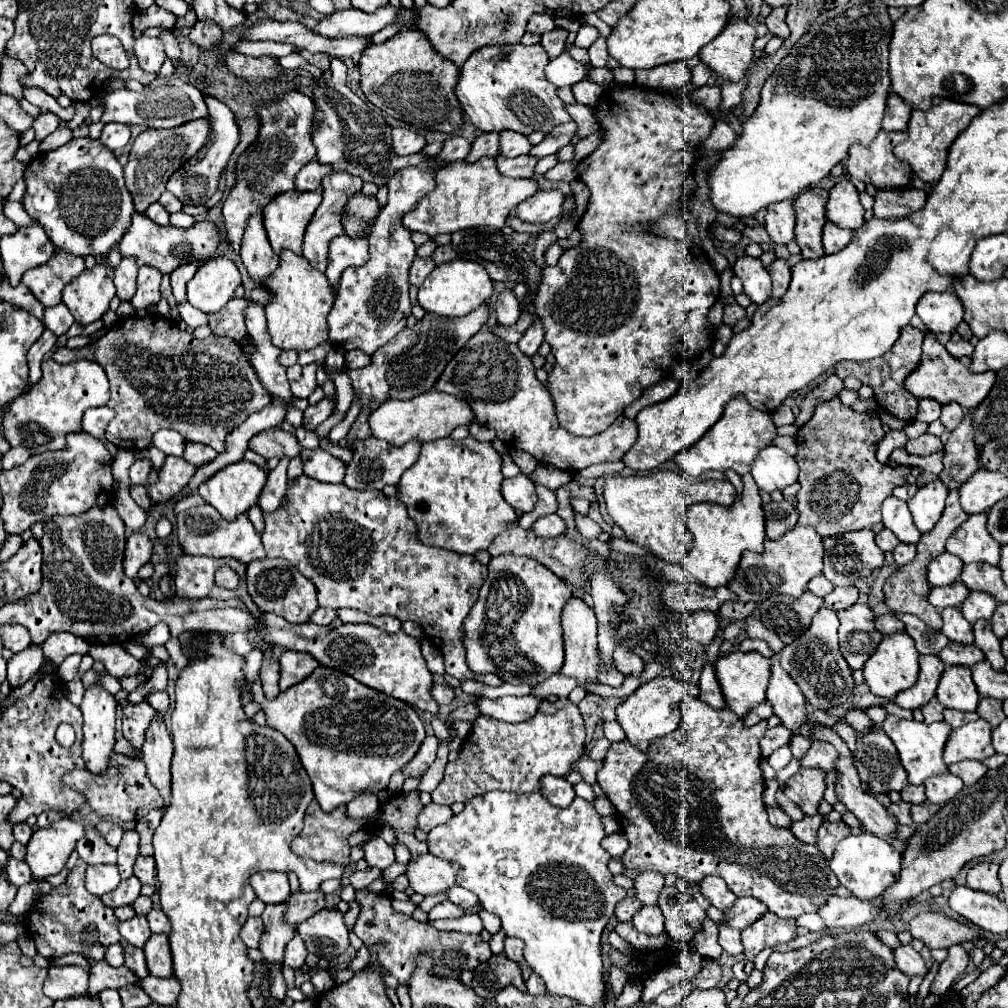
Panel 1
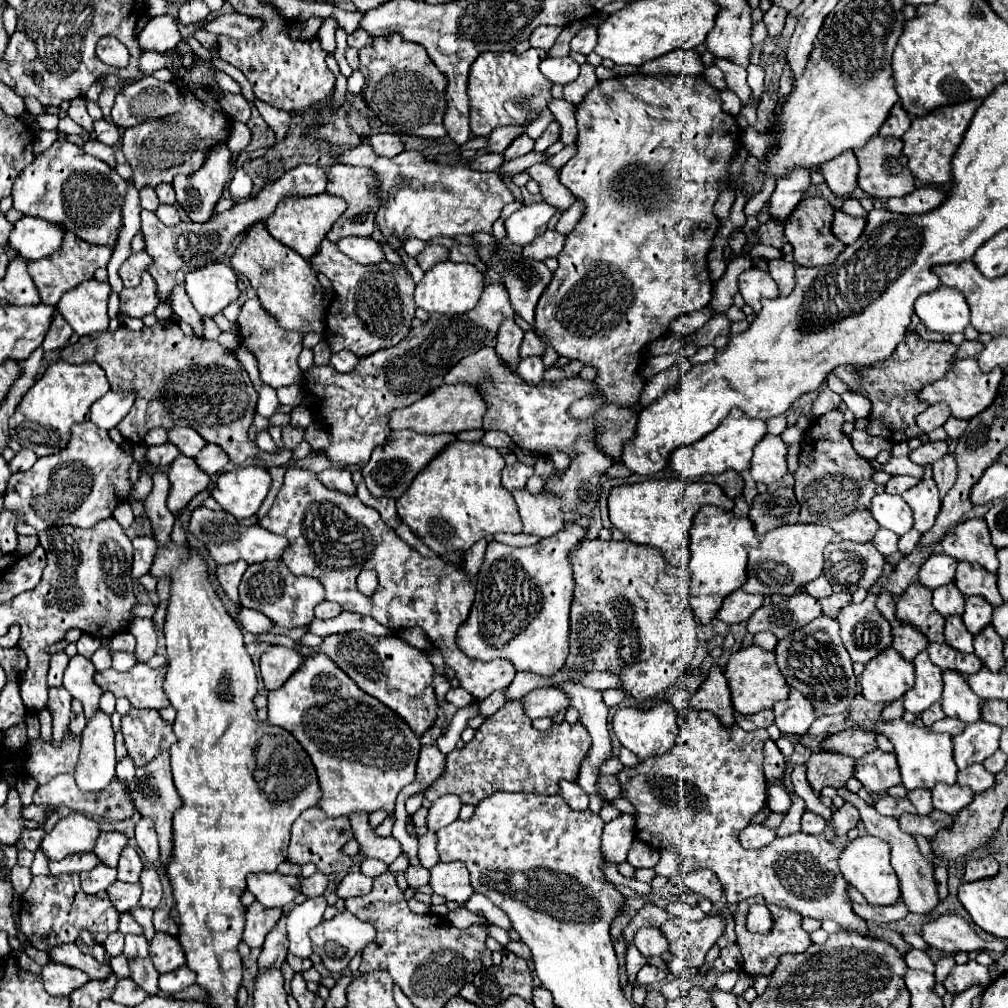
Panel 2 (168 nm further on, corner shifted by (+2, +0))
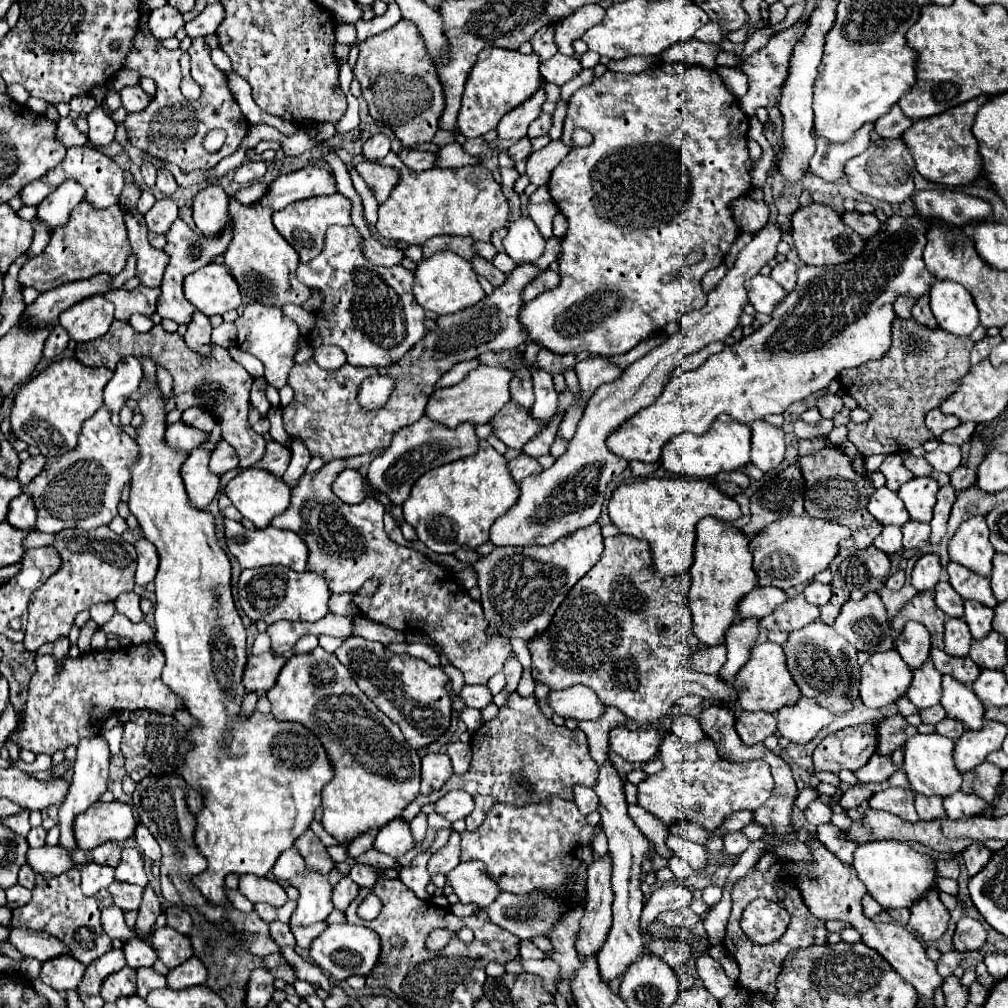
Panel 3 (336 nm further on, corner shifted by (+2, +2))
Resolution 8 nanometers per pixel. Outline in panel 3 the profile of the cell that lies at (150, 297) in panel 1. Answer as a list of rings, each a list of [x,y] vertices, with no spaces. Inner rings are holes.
[[[137,286],[135,290],[111,290],[105,294],[109,302],[115,304],[115,318],[129,320],[135,312],[143,316],[151,316],[155,312],[155,302],[159,296],[159,288],[145,288]]]

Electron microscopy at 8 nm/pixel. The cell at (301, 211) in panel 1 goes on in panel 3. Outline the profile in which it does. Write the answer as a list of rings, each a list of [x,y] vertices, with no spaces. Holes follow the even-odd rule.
[[[341,194],[317,196],[317,198],[307,198],[307,200],[301,200],[301,202],[293,202],[293,204],[285,206],[283,210],[273,212],[273,224],[275,224],[277,232],[297,250],[301,262],[309,262],[317,254],[321,254],[325,230],[329,226],[333,226],[333,224],[349,226],[351,224],[349,212],[351,212],[351,202],[345,196],[341,196]]]

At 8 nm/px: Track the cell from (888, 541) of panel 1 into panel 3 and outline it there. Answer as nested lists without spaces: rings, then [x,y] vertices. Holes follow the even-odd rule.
[[[883,526],[883,532],[875,538],[875,546],[879,548],[879,550],[883,550],[885,554],[897,554],[903,546],[901,546],[901,538],[903,538],[903,534],[901,534],[901,528],[897,528],[897,526]]]

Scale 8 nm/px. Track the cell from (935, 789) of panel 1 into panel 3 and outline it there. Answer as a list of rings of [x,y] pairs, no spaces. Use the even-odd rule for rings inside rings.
[[[959,790],[951,796],[945,796],[943,806],[949,818],[967,818],[981,814],[987,808],[987,802],[977,798],[977,794],[965,794]]]

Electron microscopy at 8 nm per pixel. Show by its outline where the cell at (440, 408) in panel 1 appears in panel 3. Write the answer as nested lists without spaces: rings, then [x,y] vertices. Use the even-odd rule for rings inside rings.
[[[481,364],[471,374],[467,374],[467,378],[463,378],[463,382],[449,386],[449,388],[435,390],[427,402],[425,416],[447,426],[447,428],[457,428],[463,422],[471,422],[475,426],[485,424],[487,418],[493,418],[493,414],[497,414],[505,406],[505,402],[511,398],[511,394],[509,394],[509,380],[511,378],[513,378],[513,374],[505,366]]]

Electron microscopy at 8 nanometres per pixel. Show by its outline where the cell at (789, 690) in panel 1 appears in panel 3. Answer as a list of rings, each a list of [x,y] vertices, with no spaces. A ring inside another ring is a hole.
[[[801,696],[797,704],[783,706],[777,712],[777,732],[795,744],[807,744],[815,734],[829,726],[835,716],[819,706],[813,698]]]

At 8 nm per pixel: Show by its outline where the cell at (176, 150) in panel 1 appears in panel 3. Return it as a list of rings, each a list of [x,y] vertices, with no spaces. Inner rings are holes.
[[[145,12],[145,16],[139,22],[139,28],[133,36],[133,44],[131,44],[129,58],[125,60],[125,68],[137,70],[141,76],[153,78],[157,82],[157,92],[155,92],[153,102],[145,108],[145,112],[127,114],[127,118],[123,122],[123,126],[127,128],[127,136],[135,148],[153,154],[159,160],[175,160],[175,164],[185,172],[209,170],[219,160],[231,156],[239,148],[241,140],[249,132],[249,122],[241,114],[239,104],[235,102],[235,98],[231,96],[231,92],[227,88],[227,76],[211,62],[209,48],[205,46],[203,38],[193,40],[193,44],[189,48],[191,76],[201,86],[201,96],[197,100],[189,100],[181,94],[181,88],[179,88],[181,86],[181,70],[179,70],[181,50],[175,50],[175,52],[167,50],[159,40],[155,40],[155,36],[147,32],[149,30],[147,16],[149,16],[149,12]],[[213,128],[225,130],[227,142],[223,144],[223,148],[219,152],[209,154],[203,148],[203,136]]]

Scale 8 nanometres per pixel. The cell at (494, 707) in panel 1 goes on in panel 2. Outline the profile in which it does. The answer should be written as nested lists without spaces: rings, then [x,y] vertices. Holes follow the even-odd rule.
[[[535,688],[527,696],[521,698],[521,704],[525,708],[525,714],[535,720],[535,718],[553,718],[557,712],[567,710],[569,696],[561,692],[561,688]]]

